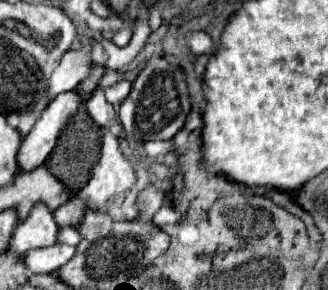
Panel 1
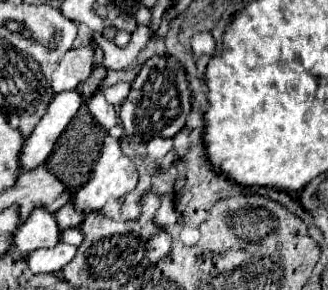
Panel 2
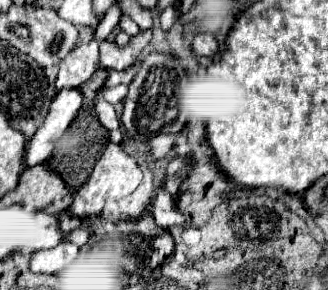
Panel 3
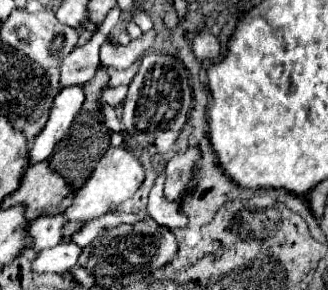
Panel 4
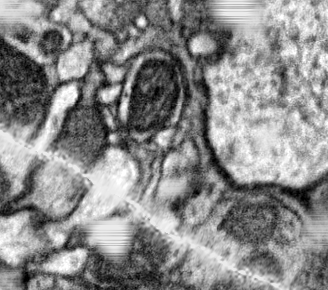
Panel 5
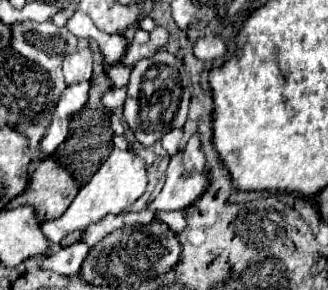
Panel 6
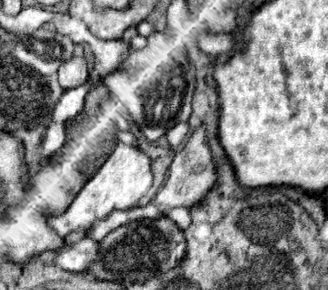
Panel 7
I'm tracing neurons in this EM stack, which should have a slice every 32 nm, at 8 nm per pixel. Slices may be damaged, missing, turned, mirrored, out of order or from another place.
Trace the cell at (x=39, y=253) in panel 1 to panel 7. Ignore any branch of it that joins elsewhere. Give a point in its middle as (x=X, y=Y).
(x=77, y=259)

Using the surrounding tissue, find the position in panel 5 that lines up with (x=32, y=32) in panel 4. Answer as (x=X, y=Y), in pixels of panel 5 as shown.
(x=27, y=29)

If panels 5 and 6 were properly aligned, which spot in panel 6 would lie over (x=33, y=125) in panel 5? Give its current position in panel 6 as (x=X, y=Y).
(x=39, y=127)

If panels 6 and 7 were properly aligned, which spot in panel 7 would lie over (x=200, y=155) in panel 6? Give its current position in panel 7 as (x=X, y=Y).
(x=204, y=150)

